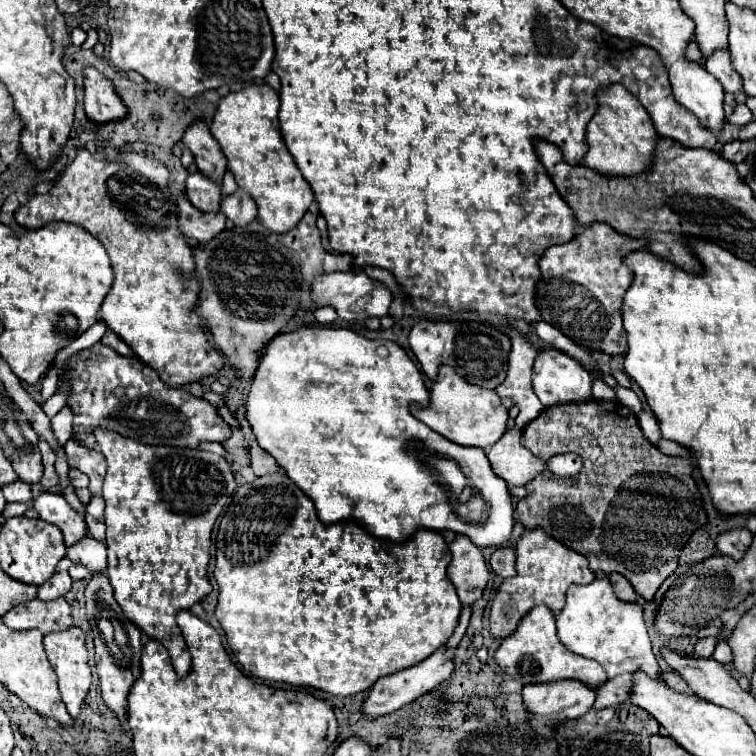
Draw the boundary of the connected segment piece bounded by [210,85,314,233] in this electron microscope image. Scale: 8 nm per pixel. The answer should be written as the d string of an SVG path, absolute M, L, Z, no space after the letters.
M254 85L238 93L228 93L214 113L210 133L220 143L238 187L256 201L258 221L274 233L286 233L304 217L314 193L280 135L278 111L280 97L270 85Z

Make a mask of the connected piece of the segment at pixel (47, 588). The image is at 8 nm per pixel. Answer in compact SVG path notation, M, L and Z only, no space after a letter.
M68 571L62 573L54 573L44 585L40 585L38 589L38 599L44 601L52 601L56 597L64 597L72 587L72 577L68 575Z

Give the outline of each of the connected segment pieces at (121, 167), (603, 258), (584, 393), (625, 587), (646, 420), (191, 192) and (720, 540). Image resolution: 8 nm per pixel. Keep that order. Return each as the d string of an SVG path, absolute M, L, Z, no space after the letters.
M80 147L74 161L64 167L48 193L30 191L28 203L16 211L16 221L28 229L42 227L50 221L68 221L84 227L96 239L100 239L108 251L114 271L114 283L102 303L102 321L120 339L124 339L144 363L152 365L164 383L186 385L216 373L224 361L206 339L202 319L198 319L192 311L200 287L198 281L190 275L194 271L192 249L178 231L178 209L172 193L168 191L168 179L168 169L152 157L138 155L134 163L124 163L110 161L102 153L92 155L88 149Z
M592 223L572 241L562 245L552 245L550 249L546 249L544 255L538 259L542 277L536 285L536 309L540 313L540 319L560 329L576 345L586 345L592 351L604 351L608 355L626 353L626 331L620 323L620 303L632 283L632 273L622 263L622 257L628 251L636 251L644 247L646 247L644 239L630 239L630 237L618 235L606 223Z
M542 349L538 351L538 357L532 367L532 385L534 393L542 401L544 407L548 405L560 405L560 403L580 403L590 397L590 387L592 387L592 377L586 367L582 367L574 357L570 357L564 351L558 349Z
M610 573L608 579L614 583L614 591L616 591L618 599L622 599L622 601L636 601L636 599L638 599L636 589L632 587L632 583L628 583L628 579L626 579L624 575Z
M646 409L638 415L638 421L640 421L640 427L642 427L642 433L646 435L646 439L654 445L658 445L658 441L662 439L662 433L660 433L660 427L658 427L658 419Z
M196 171L186 179L186 197L190 203L204 213L220 211L222 191L220 185L214 183L210 177L206 179L204 173Z
M746 527L730 529L730 531L718 533L716 549L724 555L732 555L734 559L742 559L742 555L748 549L750 541L752 541L752 533Z

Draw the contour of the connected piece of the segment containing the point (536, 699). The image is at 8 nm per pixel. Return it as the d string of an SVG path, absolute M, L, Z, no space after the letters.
M558 681L558 683L538 683L538 685L524 685L522 689L524 705L528 707L534 717L530 723L538 729L540 735L550 737L554 733L554 727L564 719L578 719L582 717L594 703L594 691L586 687L582 681Z

